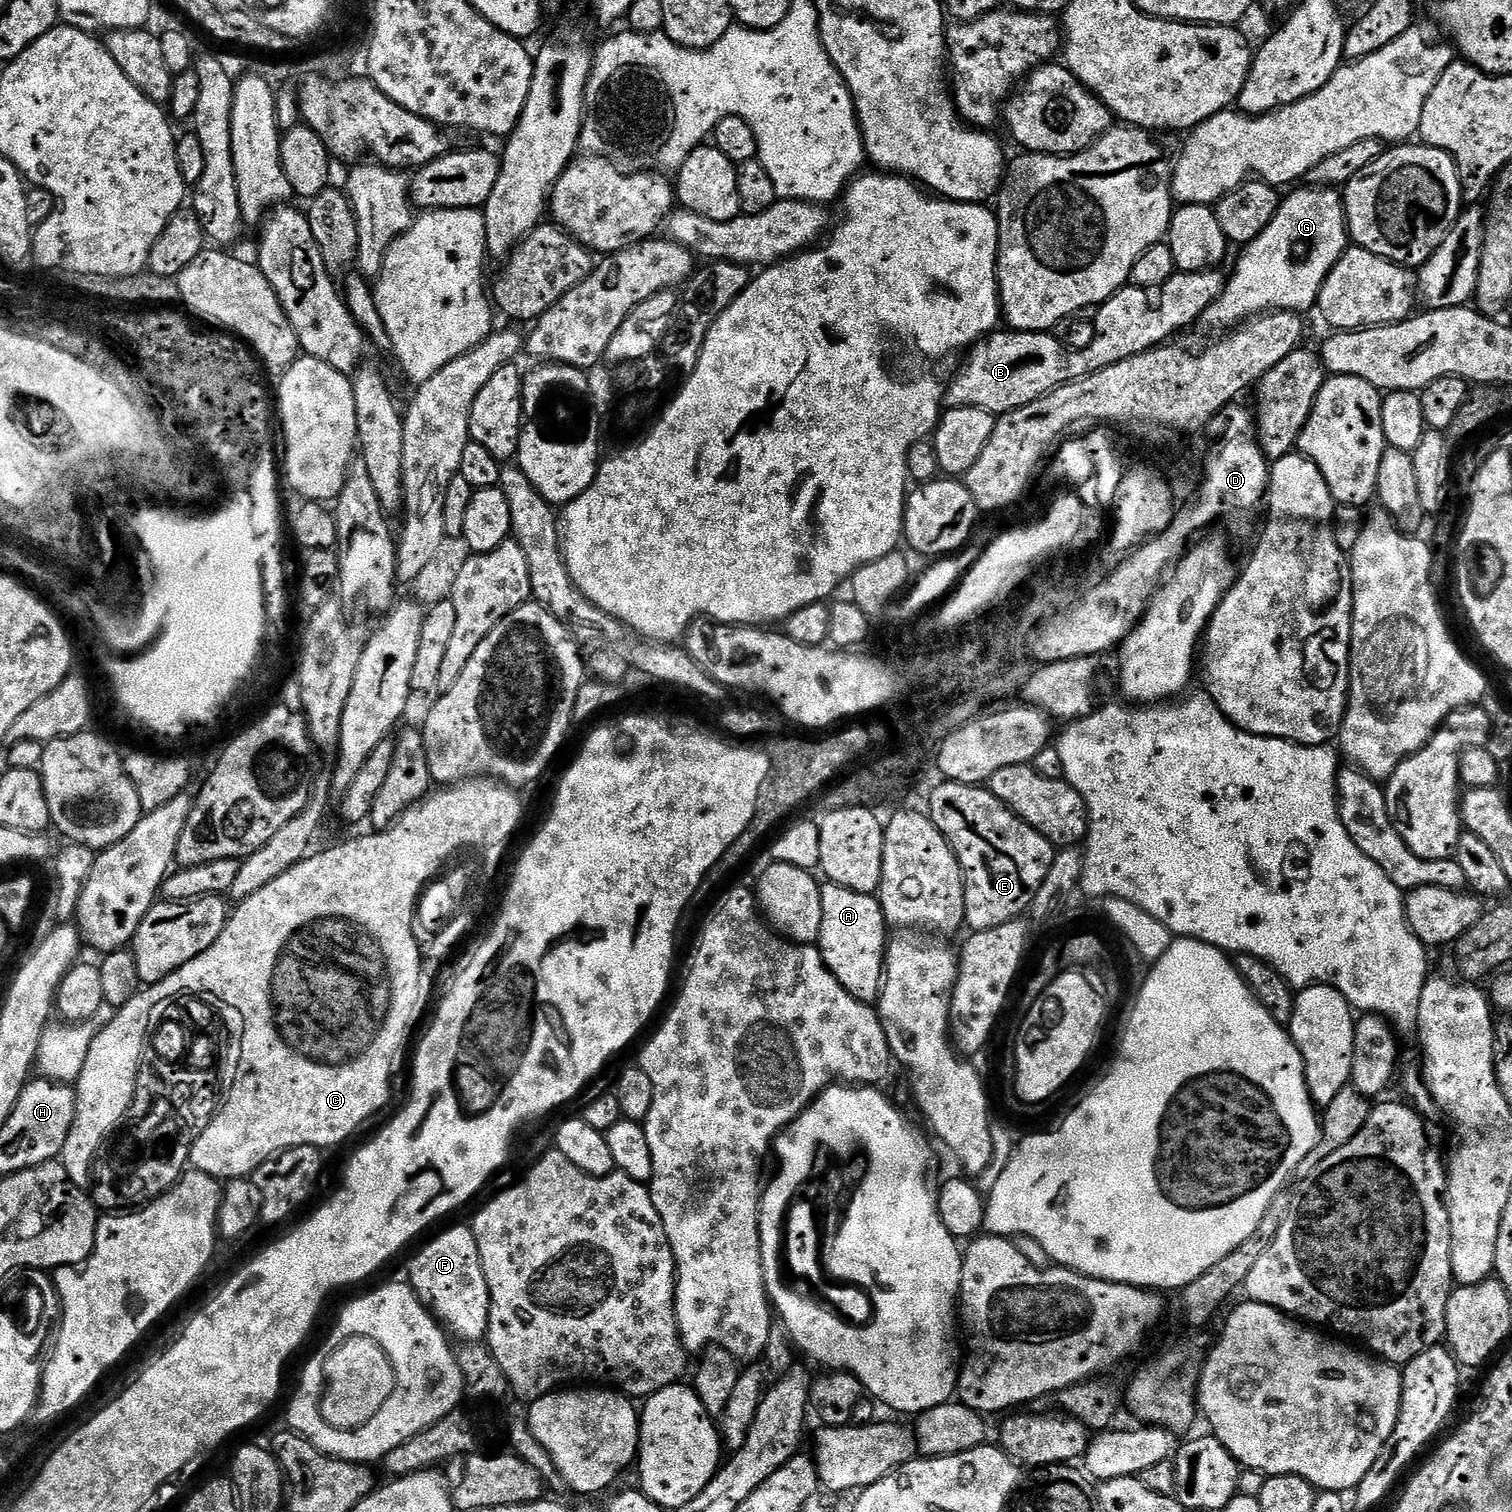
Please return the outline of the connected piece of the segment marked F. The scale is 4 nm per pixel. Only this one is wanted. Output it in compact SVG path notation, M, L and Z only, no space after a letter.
M471 1227L448 1228L441 1236L436 1236L412 1260L412 1281L410 1287L414 1295L425 1308L436 1317L446 1329L449 1337L457 1336L460 1342L480 1342L487 1337L490 1306L486 1274L482 1274L478 1242L474 1238Z

